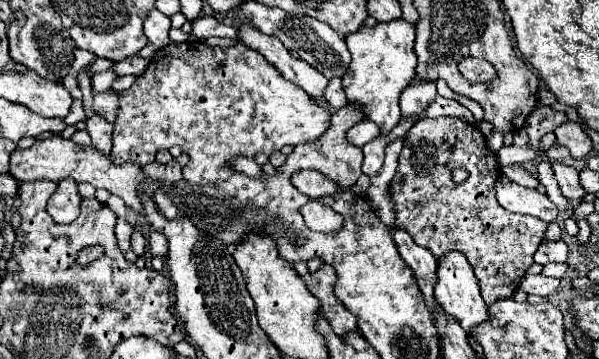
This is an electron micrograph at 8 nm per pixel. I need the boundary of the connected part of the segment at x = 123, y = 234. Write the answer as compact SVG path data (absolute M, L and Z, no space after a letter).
M120 218L118 220L118 224L116 224L116 238L118 238L118 246L120 246L120 250L122 250L122 254L130 260L130 262L136 262L138 260L138 256L132 252L132 248L130 248L130 234L134 232L134 228L124 220L124 218Z

